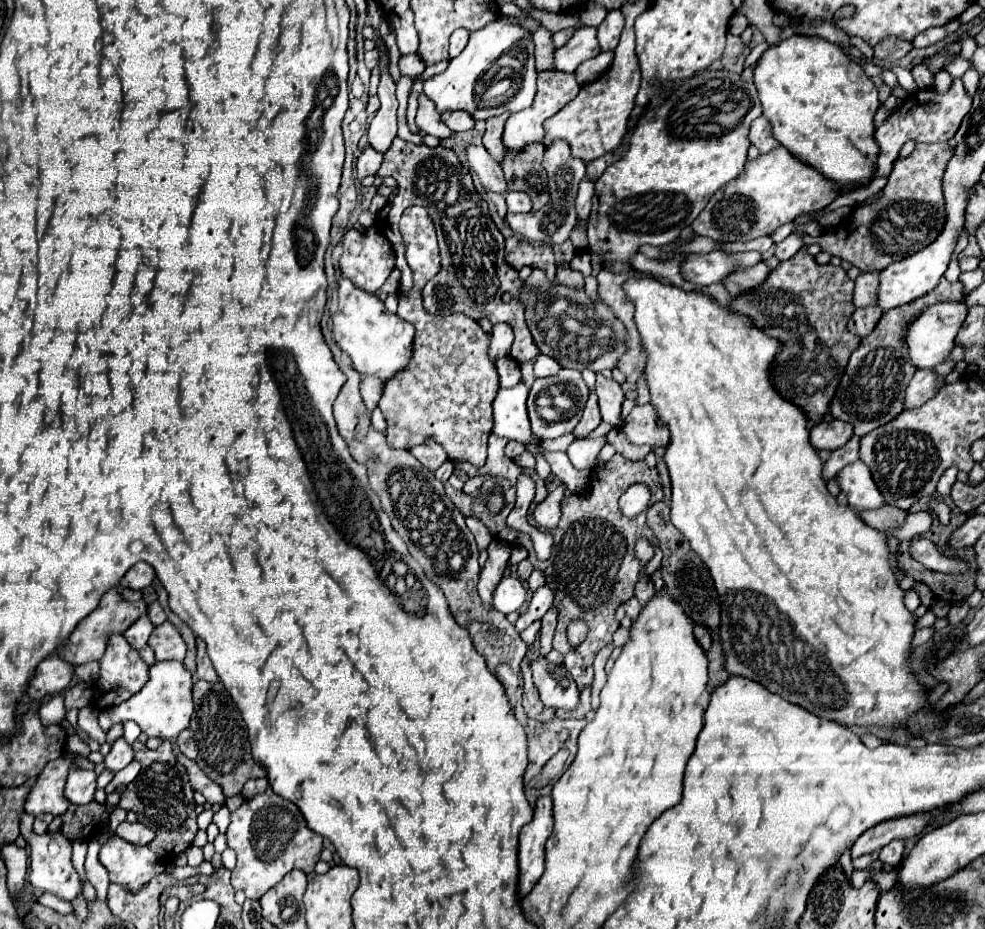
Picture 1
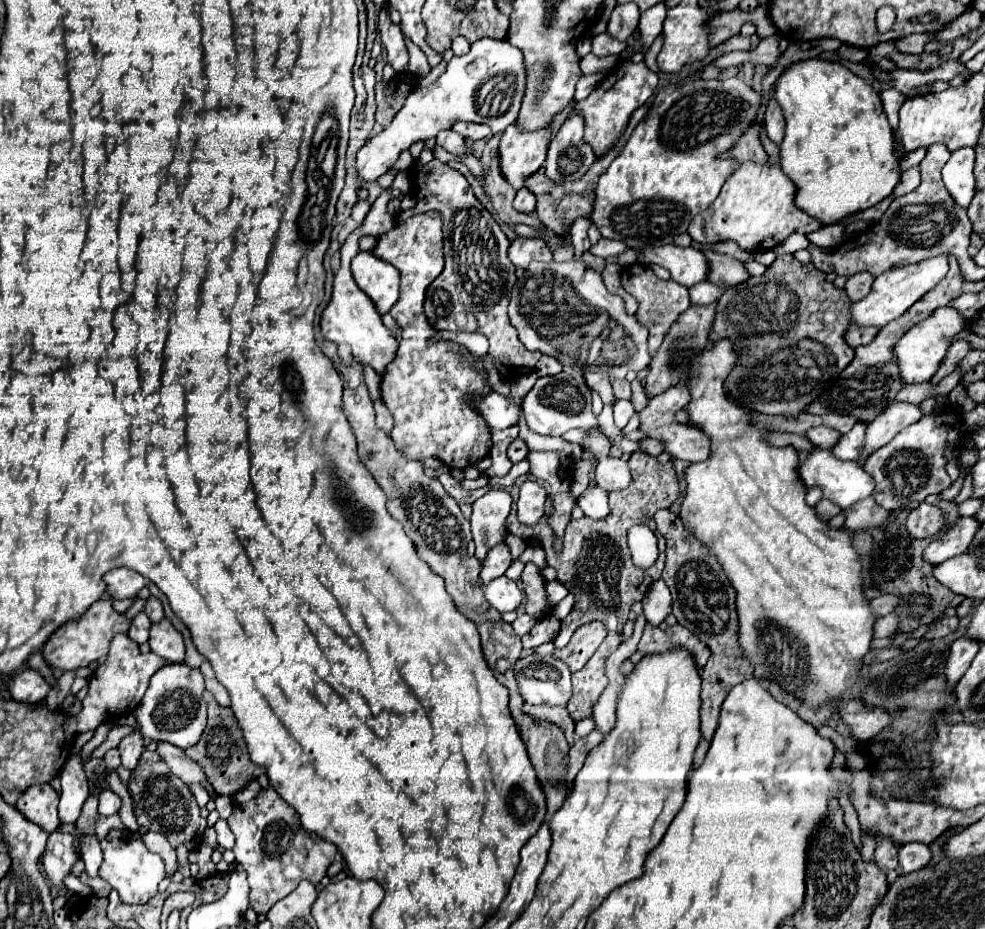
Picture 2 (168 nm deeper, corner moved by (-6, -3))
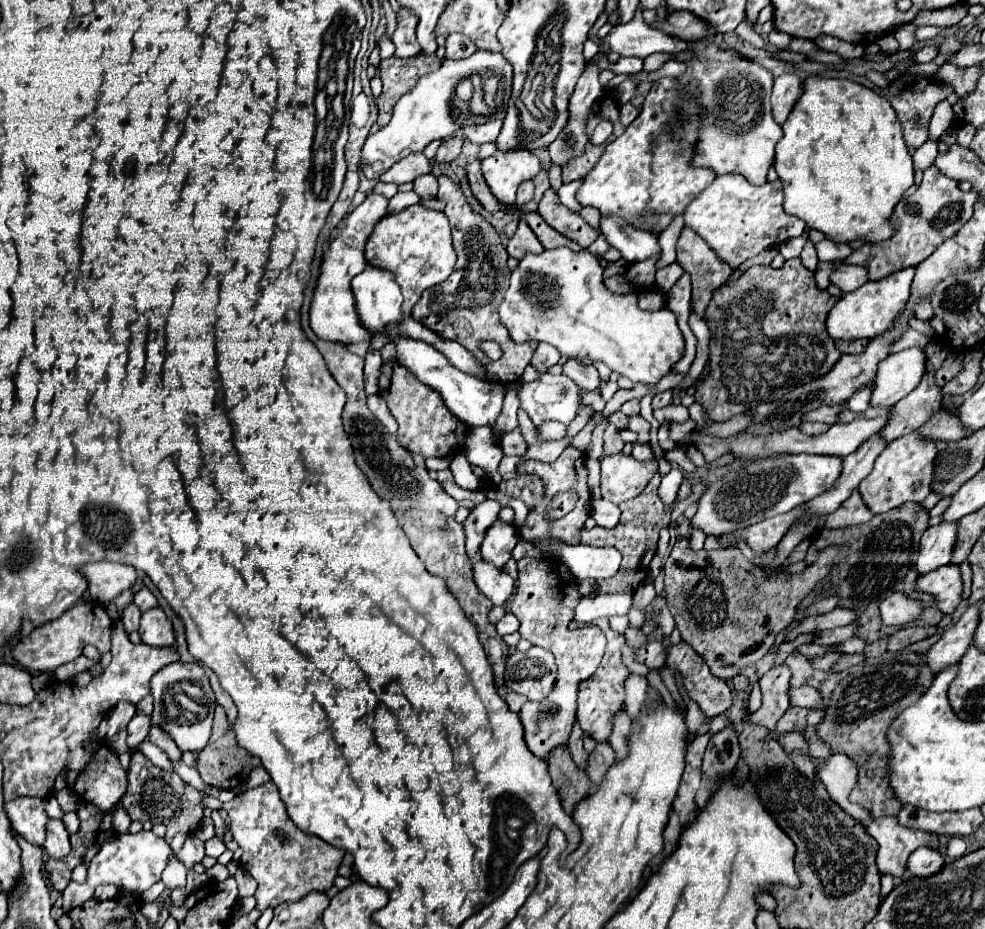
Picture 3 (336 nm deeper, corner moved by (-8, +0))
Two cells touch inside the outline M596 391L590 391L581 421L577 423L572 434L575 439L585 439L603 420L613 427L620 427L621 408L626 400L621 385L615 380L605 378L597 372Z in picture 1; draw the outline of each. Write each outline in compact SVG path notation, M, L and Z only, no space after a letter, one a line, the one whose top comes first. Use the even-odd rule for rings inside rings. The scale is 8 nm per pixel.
M597 372L596 376L596 394L601 418L613 427L620 427L621 408L623 401L626 400L621 385L613 379L605 378L601 372Z
M590 391L581 421L577 423L572 434L575 436L575 439L585 439L601 424L601 421L602 418L598 407L596 391Z

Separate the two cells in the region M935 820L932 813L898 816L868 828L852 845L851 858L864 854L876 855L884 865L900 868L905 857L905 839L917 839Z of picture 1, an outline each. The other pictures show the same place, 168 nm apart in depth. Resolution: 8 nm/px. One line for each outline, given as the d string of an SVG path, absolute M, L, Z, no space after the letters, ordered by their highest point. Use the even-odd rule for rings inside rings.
M917 813L898 816L885 820L868 828L852 845L851 858L855 859L864 854L876 855L883 846L895 839L917 839L923 835L924 829L935 820L932 813Z
M905 839L891 840L889 844L886 844L876 854L876 858L879 859L884 865L890 864L895 869L900 868L902 861L905 857Z

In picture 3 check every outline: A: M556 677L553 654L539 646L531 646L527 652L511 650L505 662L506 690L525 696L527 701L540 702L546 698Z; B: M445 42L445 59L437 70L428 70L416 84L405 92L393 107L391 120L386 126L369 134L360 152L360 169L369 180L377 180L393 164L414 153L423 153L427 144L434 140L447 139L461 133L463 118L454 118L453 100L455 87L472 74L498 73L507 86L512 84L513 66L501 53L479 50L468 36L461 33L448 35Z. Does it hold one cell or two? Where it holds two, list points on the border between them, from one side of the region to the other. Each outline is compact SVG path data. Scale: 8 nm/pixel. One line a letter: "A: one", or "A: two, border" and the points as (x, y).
A: one
B: two, border (478, 49), (469, 57), (463, 59), (445, 59)

